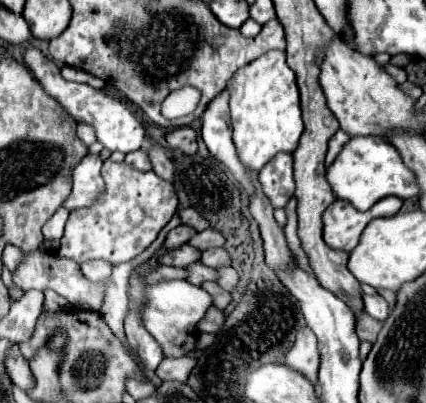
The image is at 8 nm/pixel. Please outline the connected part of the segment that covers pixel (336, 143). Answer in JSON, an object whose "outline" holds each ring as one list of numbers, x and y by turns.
{"outline":[[342,129,336,131,336,135,328,141,328,155,326,155,326,165,330,165,336,159,336,153,344,147,344,143,350,139,348,133,344,133]]}

